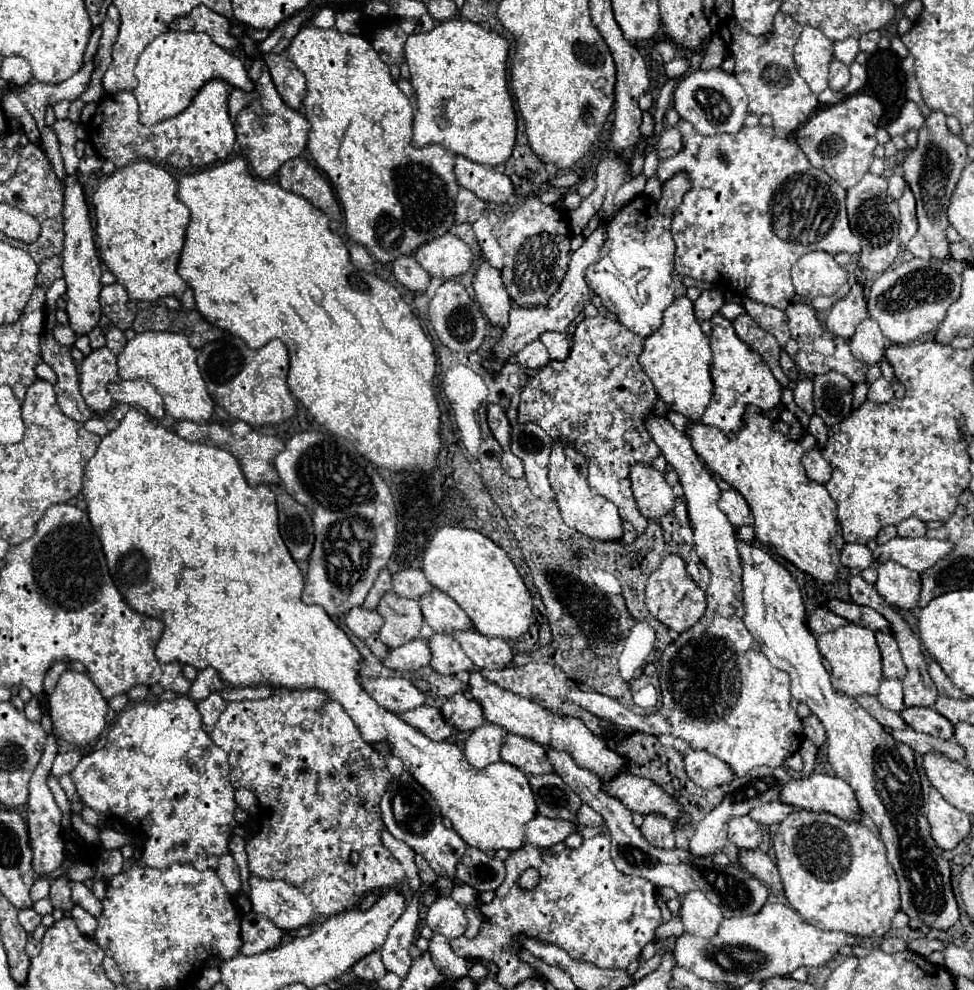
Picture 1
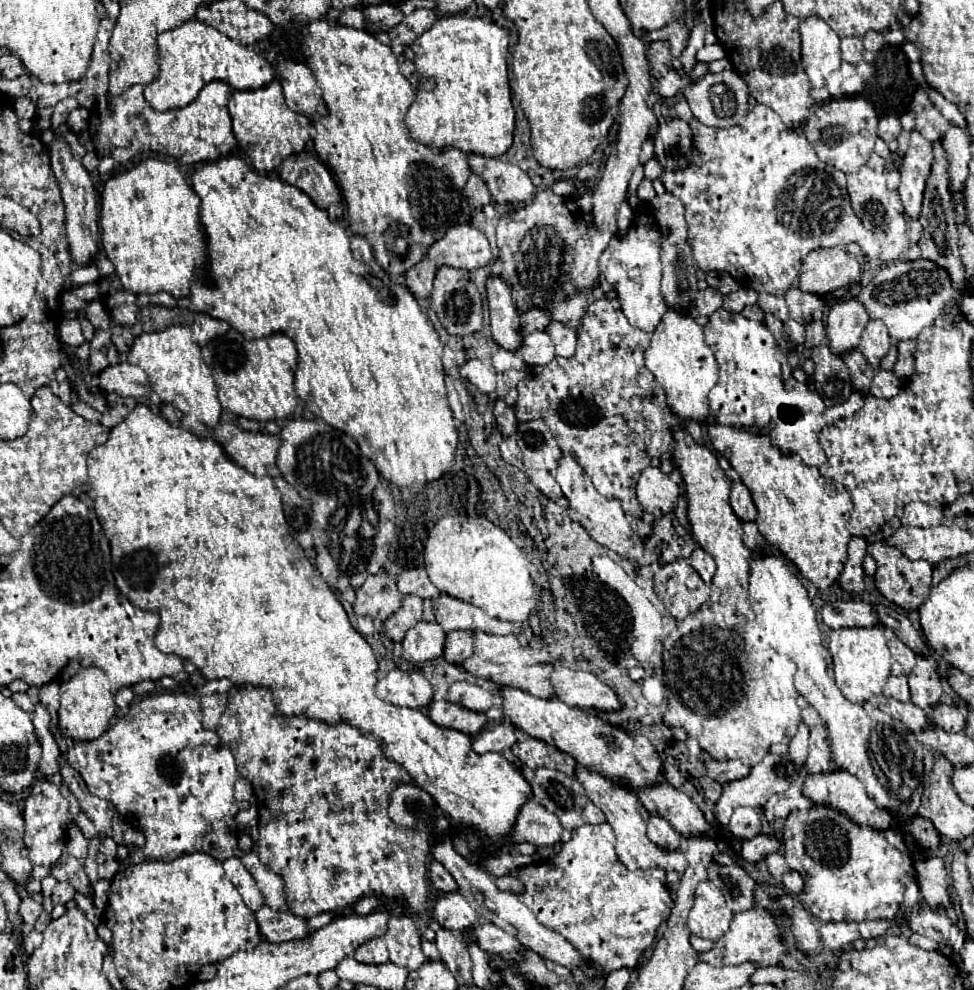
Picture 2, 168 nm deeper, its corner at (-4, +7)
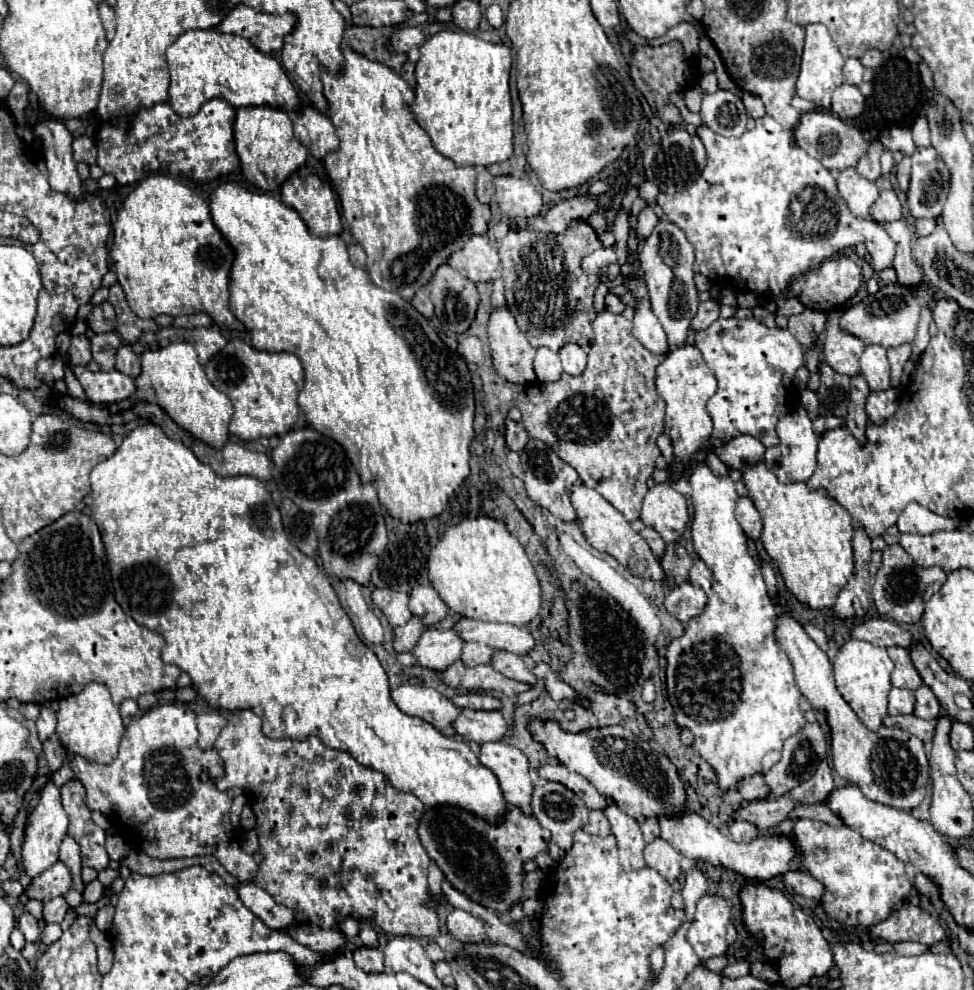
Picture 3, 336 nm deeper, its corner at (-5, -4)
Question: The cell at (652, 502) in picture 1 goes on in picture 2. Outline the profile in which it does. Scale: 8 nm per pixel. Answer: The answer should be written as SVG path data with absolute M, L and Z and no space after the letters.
M646 467L638 479L636 495L642 511L652 513L654 517L662 517L676 507L680 489L658 467Z

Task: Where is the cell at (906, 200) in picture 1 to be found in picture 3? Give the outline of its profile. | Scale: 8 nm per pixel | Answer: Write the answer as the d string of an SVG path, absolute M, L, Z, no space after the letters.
M917 148L911 156L913 170L907 206L913 218L937 218L949 190L949 170L933 148Z

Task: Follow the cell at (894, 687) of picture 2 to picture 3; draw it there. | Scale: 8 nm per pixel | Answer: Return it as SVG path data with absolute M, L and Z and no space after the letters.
M891 688L889 692L889 714L897 716L897 714L911 714L915 706L915 698L913 698L913 690L907 688Z

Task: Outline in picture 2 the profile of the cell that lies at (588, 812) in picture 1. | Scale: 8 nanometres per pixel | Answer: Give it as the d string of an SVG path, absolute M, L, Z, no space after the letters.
M586 803L586 807L584 807L584 821L586 823L604 823L606 819L604 819L604 815L602 815L602 811L594 805L594 803Z

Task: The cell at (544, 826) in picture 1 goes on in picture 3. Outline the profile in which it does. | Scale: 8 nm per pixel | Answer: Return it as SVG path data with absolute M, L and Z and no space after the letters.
M435 806L427 808L427 814L423 814L419 838L429 858L437 862L445 878L457 890L465 892L471 900L491 908L493 912L507 914L523 894L523 862L535 858L539 852L547 852L551 832L543 828L533 814L523 814L519 806L511 806L503 822L497 826L455 806Z

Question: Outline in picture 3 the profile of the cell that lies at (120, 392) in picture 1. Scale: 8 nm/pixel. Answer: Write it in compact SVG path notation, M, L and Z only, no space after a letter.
M65 360L65 366L69 366L75 374L75 378L81 382L85 394L91 402L103 404L103 402L121 402L135 392L135 380L119 370L111 372L89 372L85 366L73 366L69 360Z

